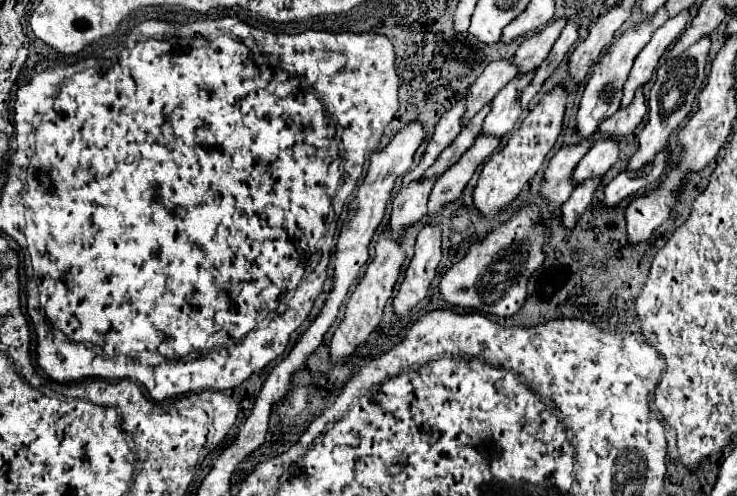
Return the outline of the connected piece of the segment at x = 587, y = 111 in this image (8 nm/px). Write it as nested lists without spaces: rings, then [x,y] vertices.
[[[660,7],[654,17],[648,17],[644,21],[640,21],[636,27],[630,27],[626,29],[606,51],[604,55],[600,57],[600,61],[594,65],[594,71],[592,71],[592,77],[588,79],[586,87],[584,87],[584,95],[582,95],[582,101],[580,101],[580,109],[578,109],[578,131],[582,137],[592,137],[592,133],[598,129],[598,125],[608,119],[616,109],[620,109],[620,101],[622,101],[622,87],[630,75],[630,69],[632,69],[632,63],[634,59],[638,57],[638,53],[644,49],[644,45],[650,41],[652,33],[662,25],[666,23],[668,19],[668,13],[664,13],[664,7]]]

